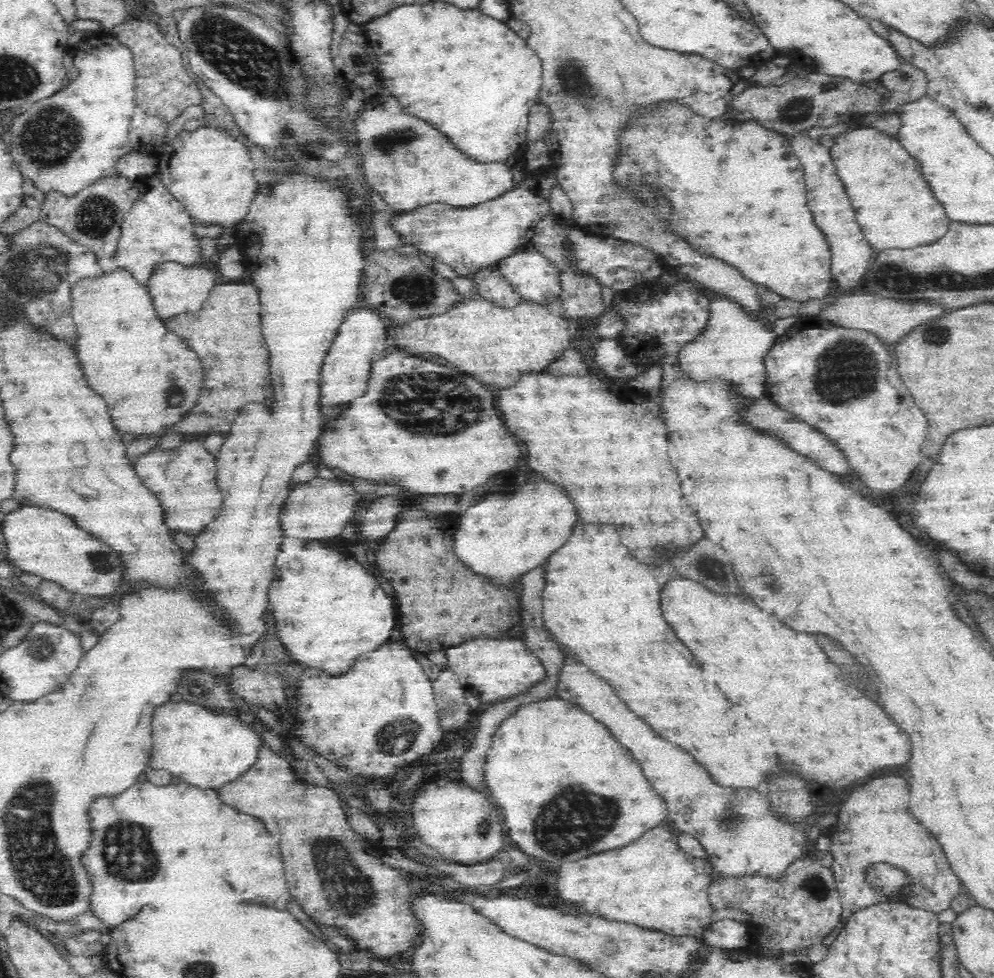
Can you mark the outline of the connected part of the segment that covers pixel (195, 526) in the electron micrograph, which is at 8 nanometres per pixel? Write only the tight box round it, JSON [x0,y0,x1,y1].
[134,442,223,536]

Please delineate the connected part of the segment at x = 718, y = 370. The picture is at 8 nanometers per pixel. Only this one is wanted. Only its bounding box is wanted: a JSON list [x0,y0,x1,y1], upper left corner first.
[678,296,776,401]

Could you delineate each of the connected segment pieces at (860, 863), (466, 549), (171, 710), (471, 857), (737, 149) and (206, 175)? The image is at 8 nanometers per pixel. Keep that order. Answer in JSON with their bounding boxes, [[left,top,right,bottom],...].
[[822,776,964,947],[454,482,578,590],[150,702,262,790],[412,775,506,865],[612,99,830,303],[157,125,256,227]]

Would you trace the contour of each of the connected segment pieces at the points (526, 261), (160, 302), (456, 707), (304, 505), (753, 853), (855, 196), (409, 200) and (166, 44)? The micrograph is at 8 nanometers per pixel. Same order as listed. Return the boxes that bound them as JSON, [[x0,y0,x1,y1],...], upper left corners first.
[[497,242,562,306],[146,262,218,323],[433,665,472,734],[279,477,354,540],[554,651,808,877],[829,126,948,251],[351,96,528,211],[112,19,204,126]]

